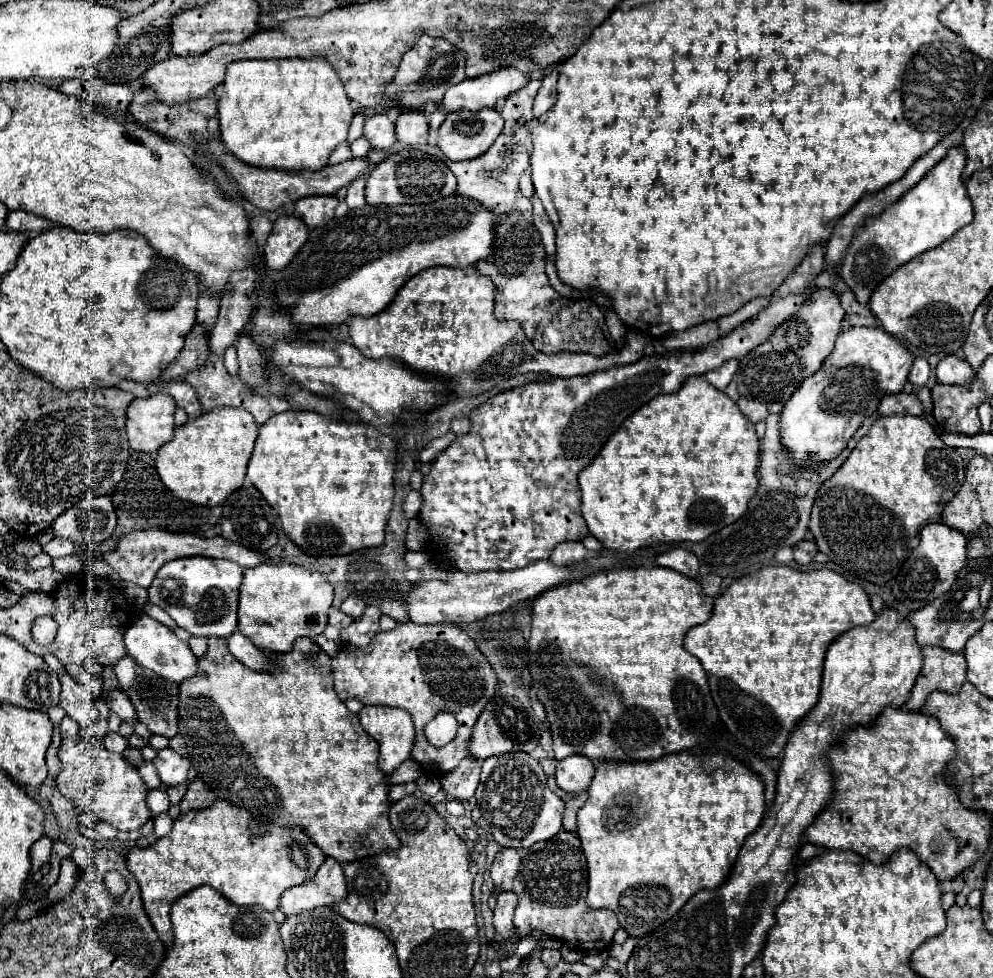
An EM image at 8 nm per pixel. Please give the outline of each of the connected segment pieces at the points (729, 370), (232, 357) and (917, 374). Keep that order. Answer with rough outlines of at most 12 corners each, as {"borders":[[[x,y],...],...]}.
{"borders":[[[731,359],[715,371],[705,373],[705,379],[725,389],[739,369],[739,360]],[[233,345],[225,349],[225,367],[231,375],[237,375],[237,355]],[[917,357],[909,371],[909,381],[923,387],[931,373],[929,363]]]}

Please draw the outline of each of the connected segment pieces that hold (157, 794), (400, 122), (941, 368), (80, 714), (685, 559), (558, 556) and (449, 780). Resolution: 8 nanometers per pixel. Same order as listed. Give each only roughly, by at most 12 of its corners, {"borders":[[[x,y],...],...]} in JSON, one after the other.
{"borders":[[[149,789],[147,805],[153,817],[169,809],[163,789]],[[403,111],[395,123],[397,141],[427,143],[429,119]],[[955,355],[937,363],[939,383],[965,385],[975,373]],[[59,673],[59,705],[81,727],[97,717],[89,689]],[[681,547],[657,555],[655,565],[697,577],[697,557]],[[583,543],[557,545],[551,561],[557,567],[577,565],[589,557]],[[469,755],[441,777],[447,797],[467,801],[479,785],[481,763]]]}

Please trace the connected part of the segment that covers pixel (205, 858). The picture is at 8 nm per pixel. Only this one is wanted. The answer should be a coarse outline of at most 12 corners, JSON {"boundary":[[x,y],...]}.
{"boundary":[[217,799],[131,849],[165,947],[171,905],[211,885],[275,911],[325,853]]}

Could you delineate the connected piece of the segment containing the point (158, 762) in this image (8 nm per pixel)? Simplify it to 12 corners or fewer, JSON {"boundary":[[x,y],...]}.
{"boundary":[[161,749],[153,761],[161,783],[187,781],[191,761],[173,749]]}

